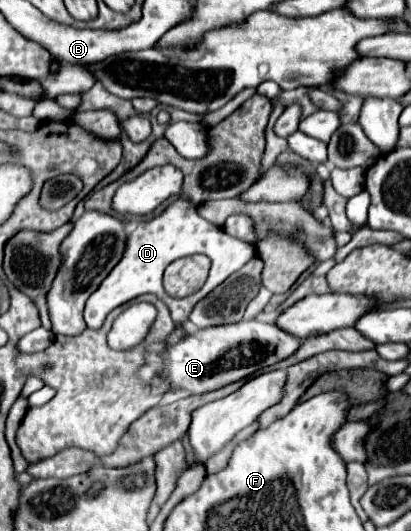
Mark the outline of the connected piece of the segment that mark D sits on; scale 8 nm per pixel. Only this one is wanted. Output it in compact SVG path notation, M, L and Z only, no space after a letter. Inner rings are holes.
M179 195L179 199L169 203L169 207L161 215L157 215L149 221L141 221L137 225L137 229L129 235L123 259L113 267L113 271L105 277L105 281L99 285L99 289L87 299L85 323L89 329L101 327L105 317L115 307L119 307L119 305L123 305L123 303L127 303L127 301L131 301L143 293L155 293L163 303L169 305L173 321L185 323L189 319L193 305L199 299L209 295L219 283L223 283L231 273L239 271L253 257L255 257L255 249L251 245L227 235L221 227L203 219L197 213L197 205L193 205L193 201L189 201L189 199L185 199L185 195ZM195 253L205 253L211 259L211 271L209 271L209 279L207 279L205 287L199 289L197 293L189 295L189 297L183 297L183 299L169 297L161 285L165 267L179 257L195 255Z

